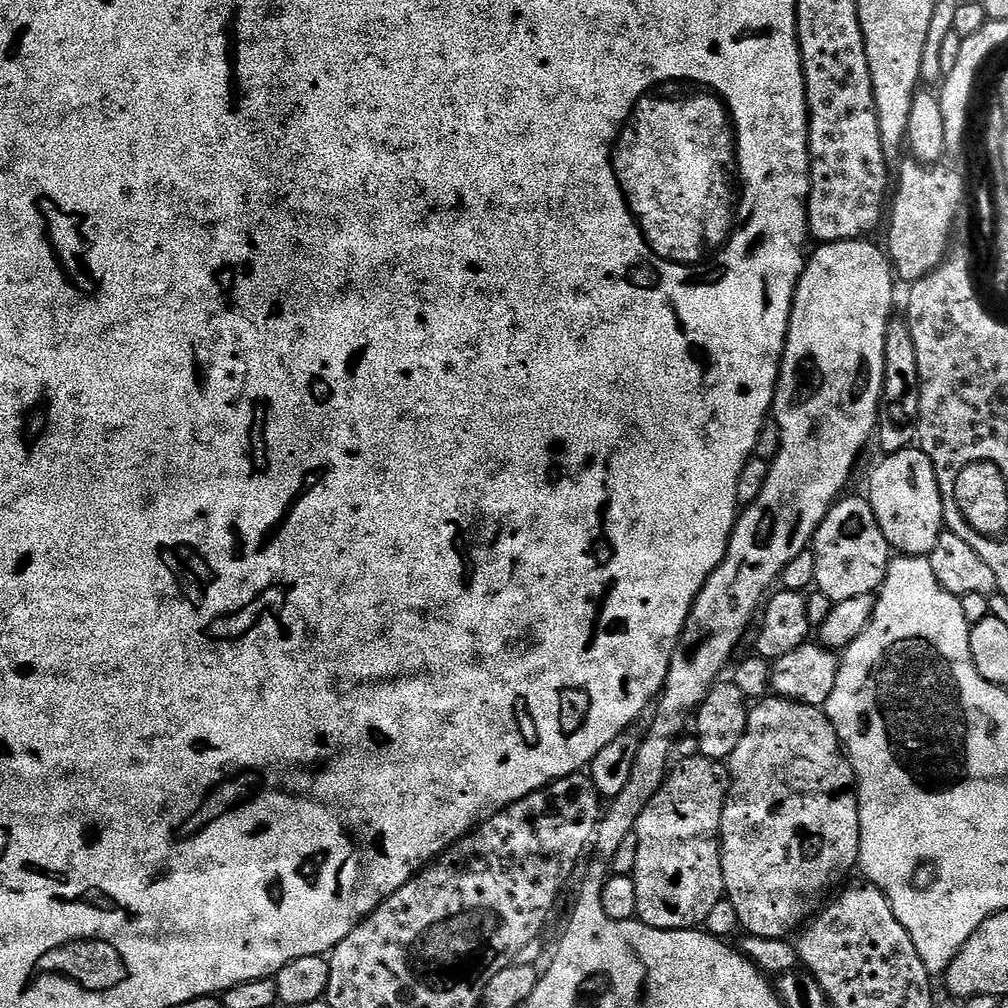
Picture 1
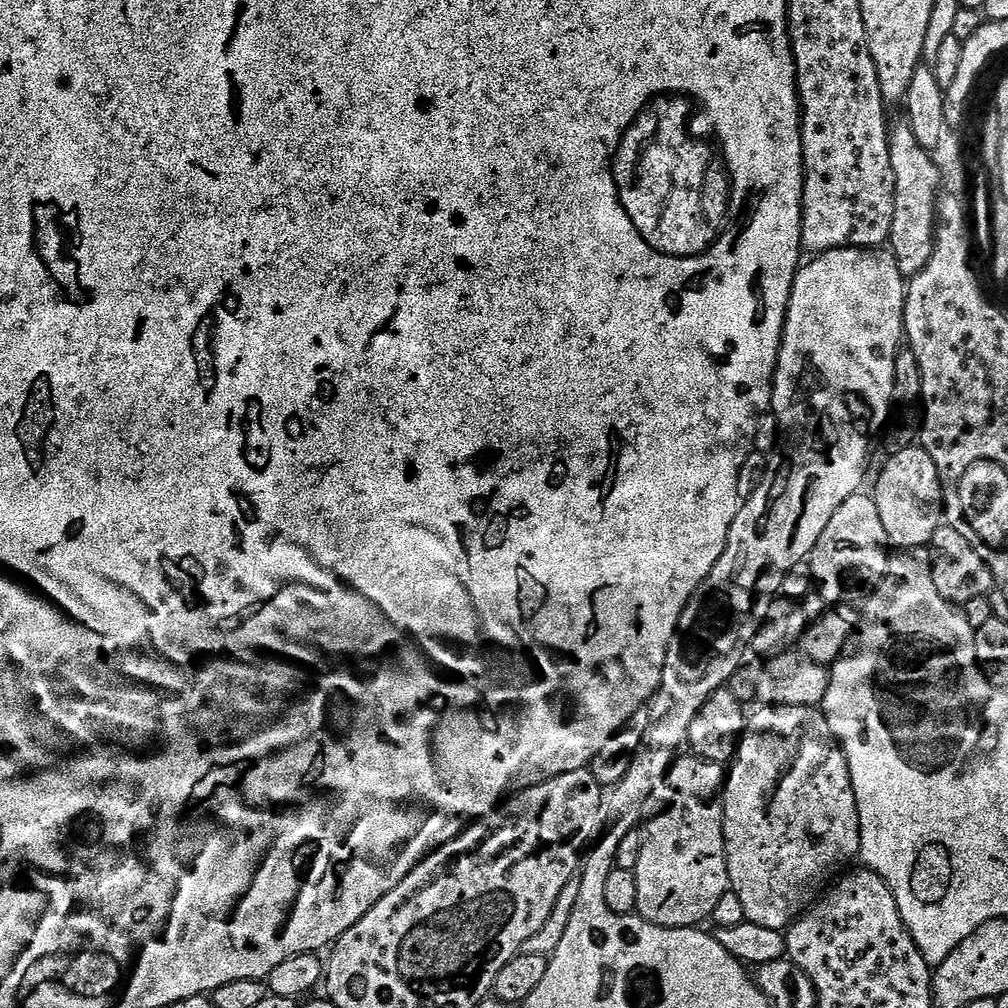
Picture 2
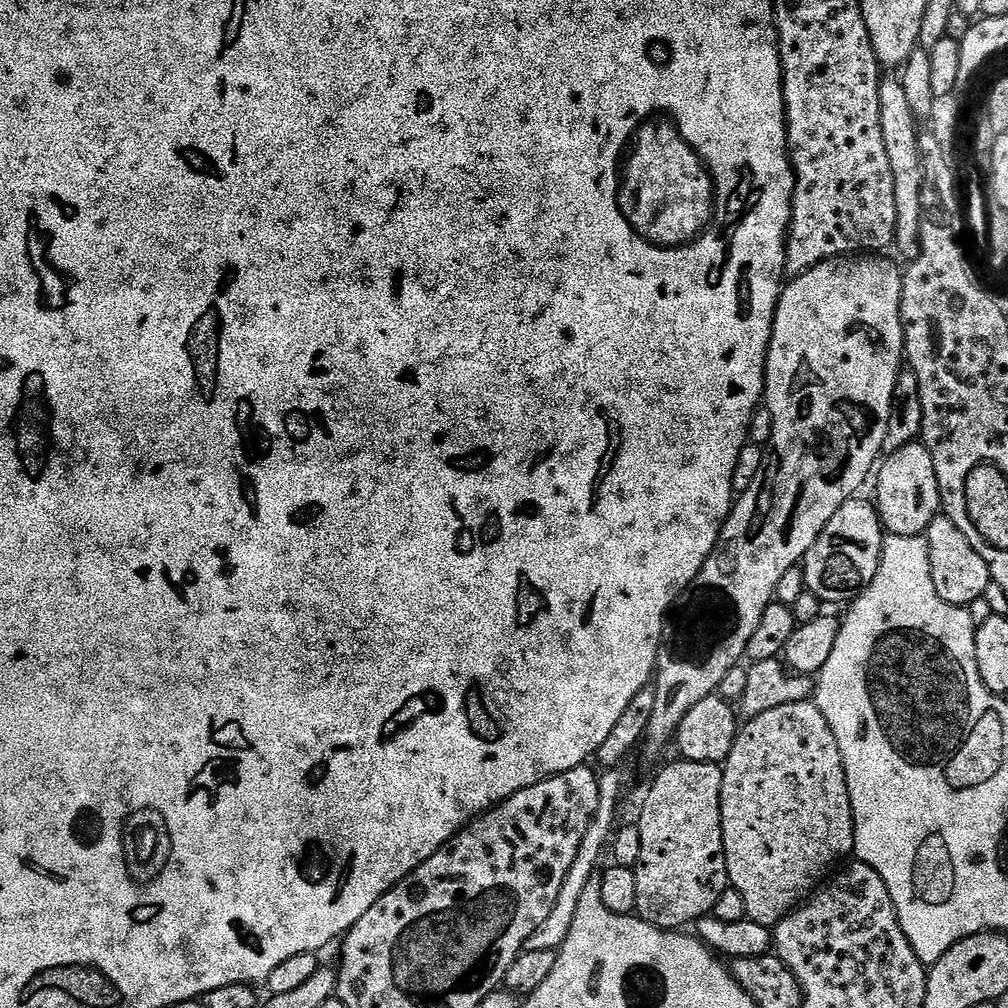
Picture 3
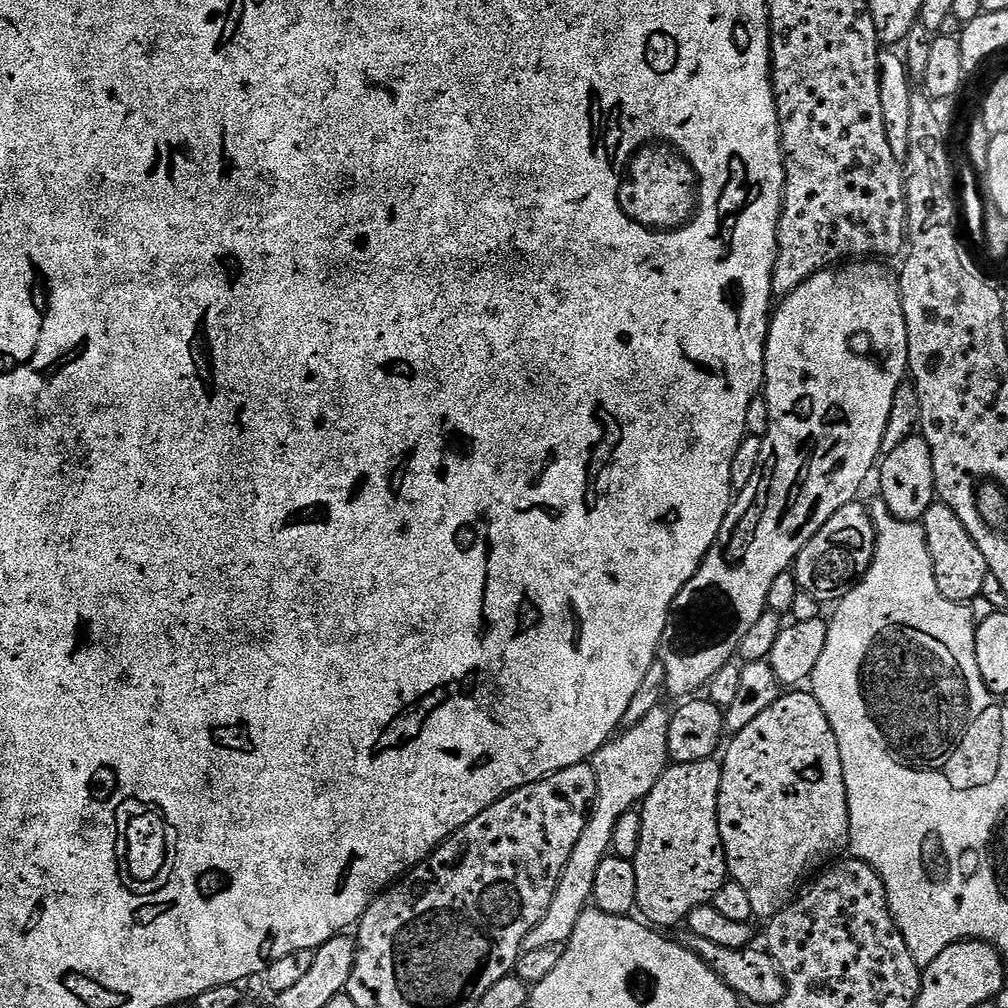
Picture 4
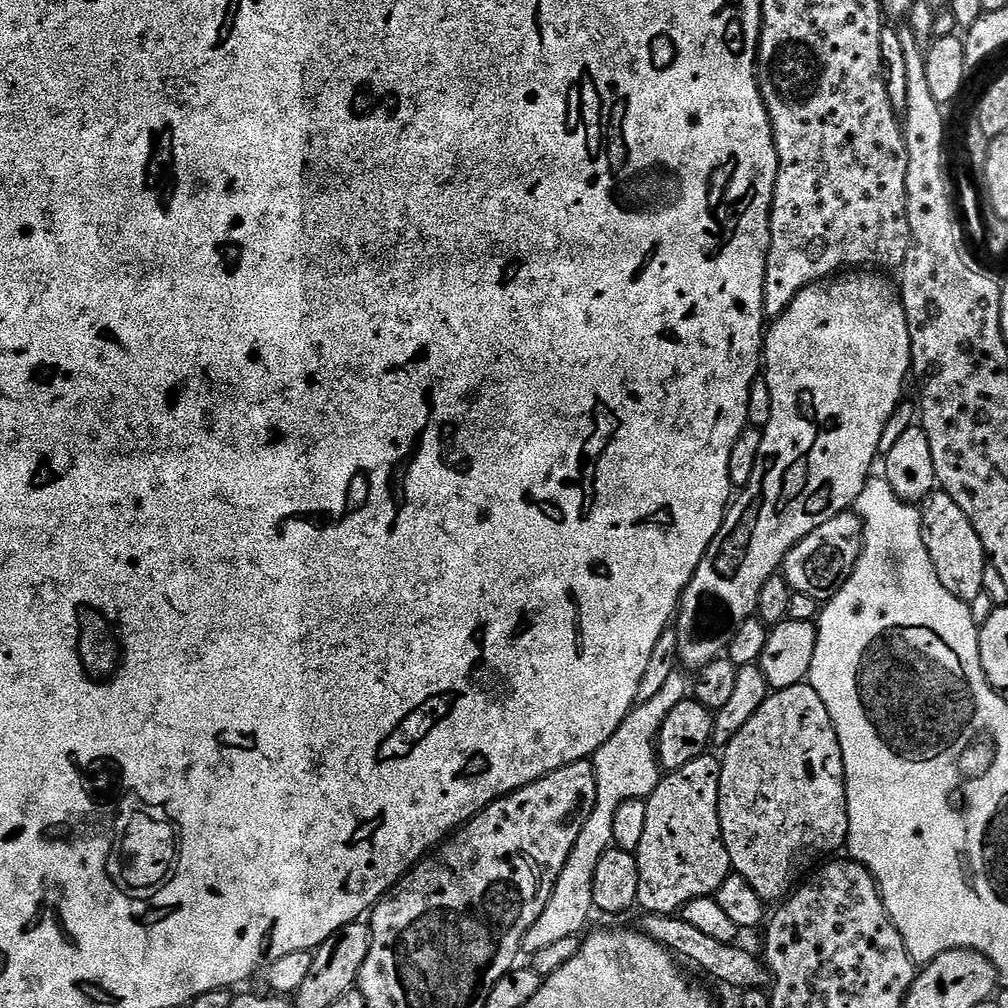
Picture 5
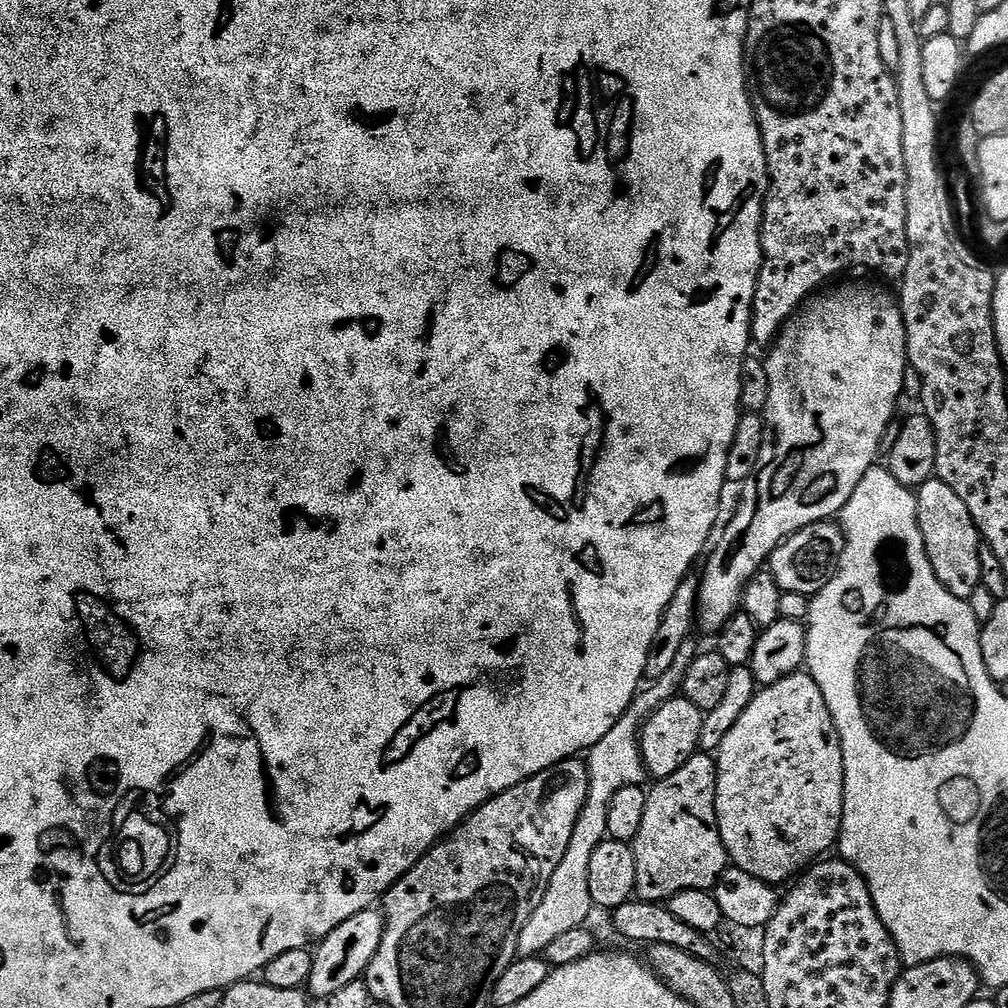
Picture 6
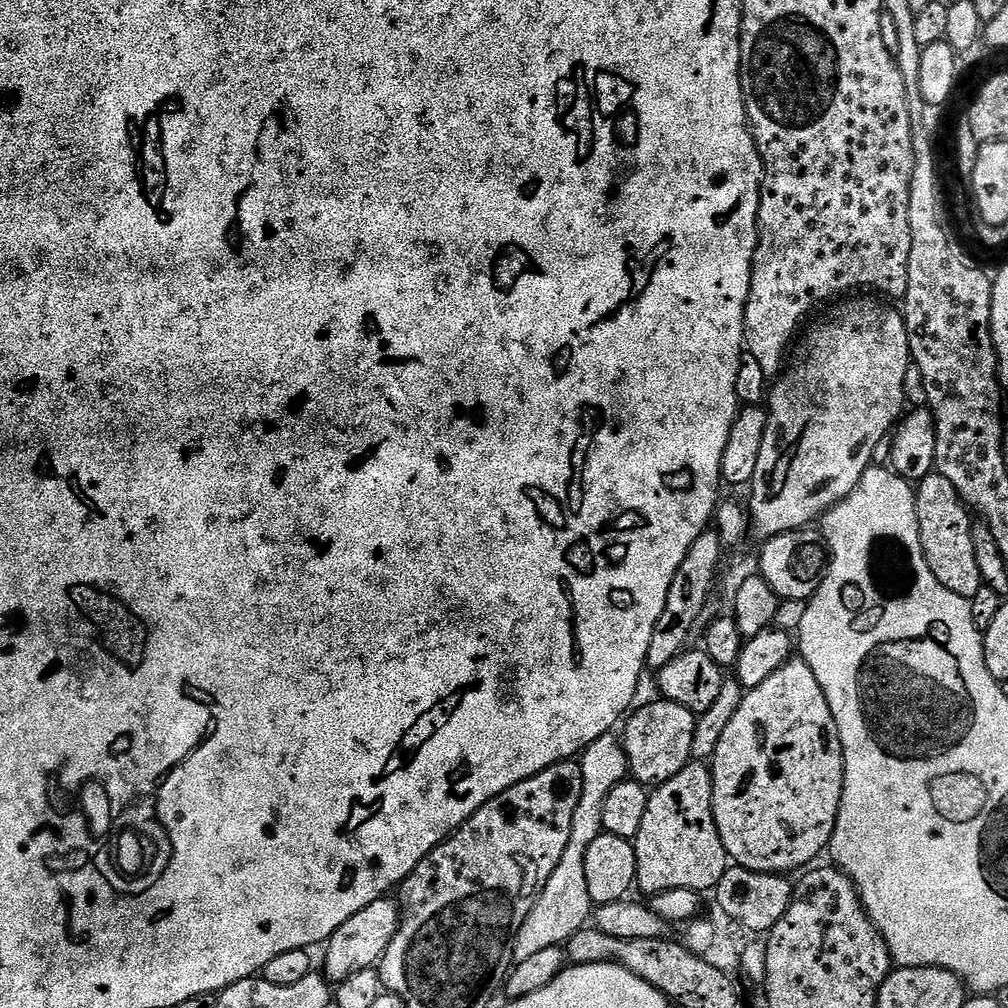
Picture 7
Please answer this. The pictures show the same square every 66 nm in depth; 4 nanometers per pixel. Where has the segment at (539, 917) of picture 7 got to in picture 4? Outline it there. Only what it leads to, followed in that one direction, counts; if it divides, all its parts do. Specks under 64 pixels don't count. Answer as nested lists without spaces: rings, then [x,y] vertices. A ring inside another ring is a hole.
[[[667,706],[650,710],[642,722],[625,727],[592,757],[590,763],[596,775],[596,802],[591,809],[588,825],[586,830],[582,830],[582,838],[578,838],[578,846],[574,846],[574,854],[570,854],[570,862],[566,862],[558,890],[550,902],[550,910],[546,910],[542,922],[538,922],[538,926],[526,934],[523,951],[538,950],[541,946],[567,945],[568,939],[574,934],[578,918],[592,900],[598,866],[602,866],[602,862],[612,852],[614,826],[618,826],[618,818],[643,802],[650,790],[654,790],[658,778],[662,778],[662,774],[670,767],[668,739],[672,714],[673,709]]]

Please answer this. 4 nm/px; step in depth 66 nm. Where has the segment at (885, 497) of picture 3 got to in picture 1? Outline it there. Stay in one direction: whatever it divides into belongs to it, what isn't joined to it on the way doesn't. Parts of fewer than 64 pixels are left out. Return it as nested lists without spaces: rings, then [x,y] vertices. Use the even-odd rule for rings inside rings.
[[[919,446],[890,453],[872,472],[866,499],[872,504],[878,526],[889,548],[906,556],[927,556],[934,550],[941,532],[945,531],[944,507],[938,478],[930,458]]]

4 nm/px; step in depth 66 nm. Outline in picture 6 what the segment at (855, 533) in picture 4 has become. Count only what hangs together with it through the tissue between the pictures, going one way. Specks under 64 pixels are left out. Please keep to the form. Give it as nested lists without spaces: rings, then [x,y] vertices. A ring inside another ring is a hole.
[[[836,522],[811,524],[784,541],[770,557],[770,571],[781,592],[793,592],[799,596],[814,597],[835,576],[844,556],[844,531]]]

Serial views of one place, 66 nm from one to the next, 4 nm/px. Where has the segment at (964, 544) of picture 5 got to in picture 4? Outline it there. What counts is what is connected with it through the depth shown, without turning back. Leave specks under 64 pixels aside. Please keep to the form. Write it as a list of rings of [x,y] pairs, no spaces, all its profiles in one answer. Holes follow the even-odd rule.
[[[933,502],[930,510],[924,515],[922,527],[930,550],[938,590],[942,590],[942,594],[954,603],[967,605],[983,593],[983,582],[989,573],[986,558],[982,558],[982,550],[974,546],[974,538],[966,534],[966,526],[958,522],[958,516],[954,514],[954,510],[947,508],[945,504]]]

